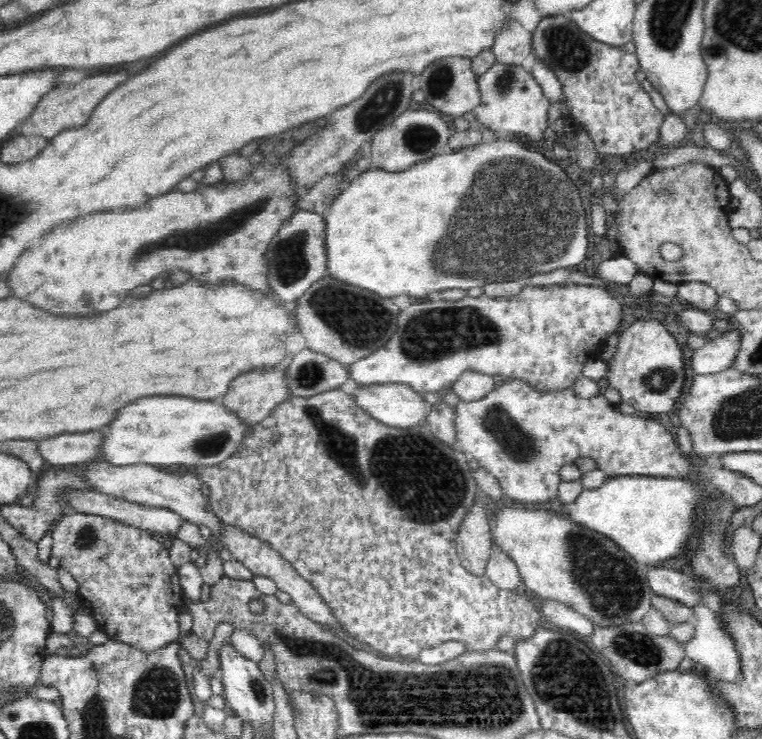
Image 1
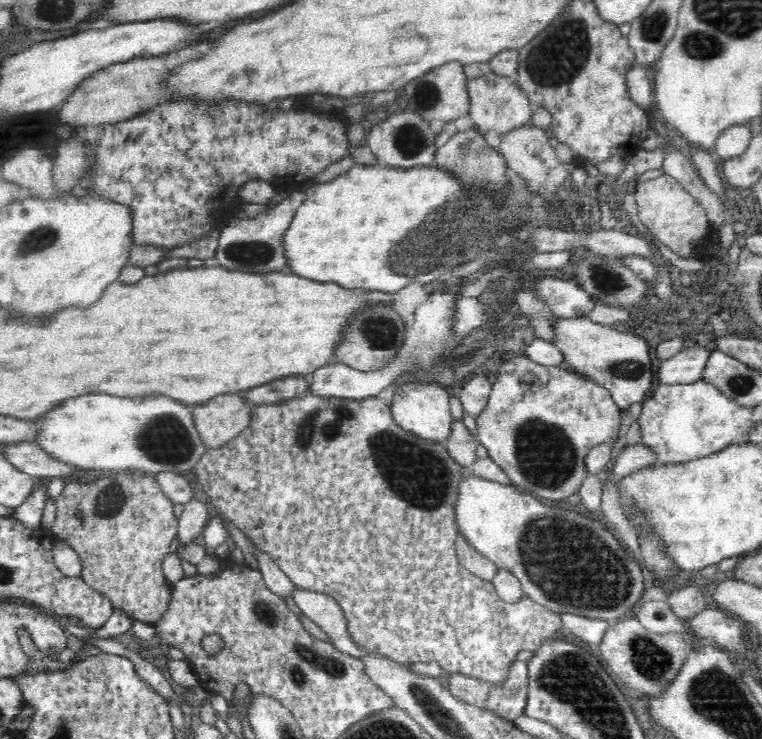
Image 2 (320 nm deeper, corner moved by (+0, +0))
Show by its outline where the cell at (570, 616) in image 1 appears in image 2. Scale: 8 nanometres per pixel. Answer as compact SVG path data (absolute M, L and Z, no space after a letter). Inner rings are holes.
M571 613L560 615L563 628L572 632L573 636L584 640L592 647L599 646L604 639L606 630L610 627L608 622L598 618L586 618Z

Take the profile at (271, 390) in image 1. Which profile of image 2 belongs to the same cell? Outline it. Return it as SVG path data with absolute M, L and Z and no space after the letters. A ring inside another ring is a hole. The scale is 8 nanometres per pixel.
M243 392L242 394L219 394L216 398L208 400L206 404L193 407L193 422L207 451L220 448L229 440L236 438L250 425L253 417L253 407L246 401L246 398L243 398Z

